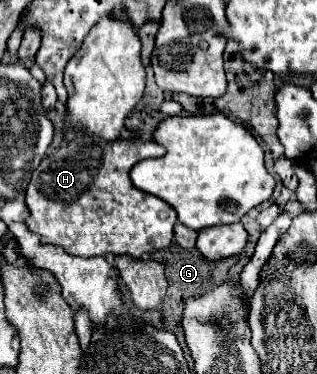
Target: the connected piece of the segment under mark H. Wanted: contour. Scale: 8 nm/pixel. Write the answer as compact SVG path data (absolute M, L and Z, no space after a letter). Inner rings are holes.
M80 135L62 149L46 155L32 175L26 189L26 207L30 211L26 225L32 233L42 237L42 243L52 243L68 251L70 255L120 255L128 253L132 257L142 257L158 249L166 249L174 237L176 211L162 199L144 193L130 183L130 169L148 157L164 155L164 147L158 143L140 143L135 137L127 140L119 138L112 143L104 139L92 139Z

